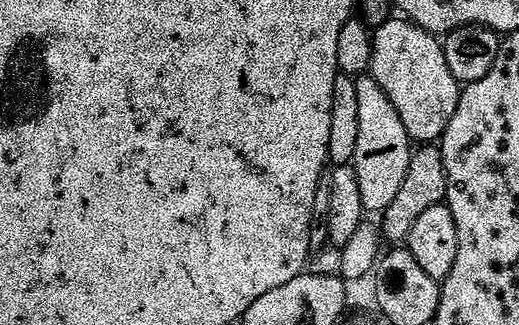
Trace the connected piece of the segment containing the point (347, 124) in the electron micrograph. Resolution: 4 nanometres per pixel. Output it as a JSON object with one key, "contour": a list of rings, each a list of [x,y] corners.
{"contour":[[[339,74],[334,81],[334,105],[330,109],[330,149],[328,161],[332,168],[330,185],[330,205],[326,226],[328,239],[340,249],[347,248],[358,227],[366,222],[366,212],[362,205],[362,192],[358,189],[355,164],[358,153],[358,89],[353,76]]]}

